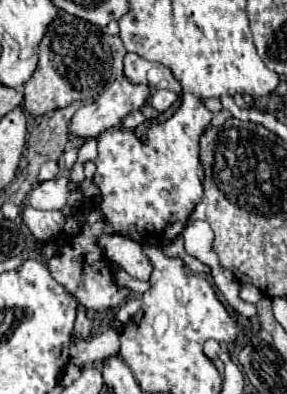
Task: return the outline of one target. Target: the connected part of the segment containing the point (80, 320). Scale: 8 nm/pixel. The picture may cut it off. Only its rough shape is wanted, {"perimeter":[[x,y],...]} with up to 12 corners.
{"perimeter":[[77,312],[75,336],[89,338],[91,324],[85,312]]}

